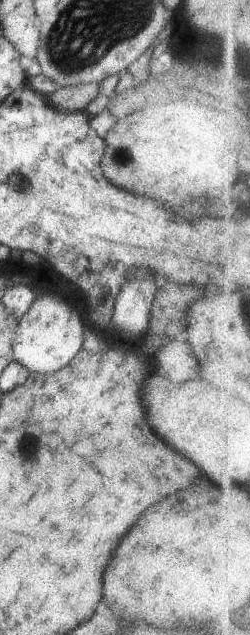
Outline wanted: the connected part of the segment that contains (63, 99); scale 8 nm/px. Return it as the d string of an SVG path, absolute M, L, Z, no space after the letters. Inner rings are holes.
M86 83L74 86L65 86L48 96L48 101L62 111L86 111L86 107L98 97L100 83Z

